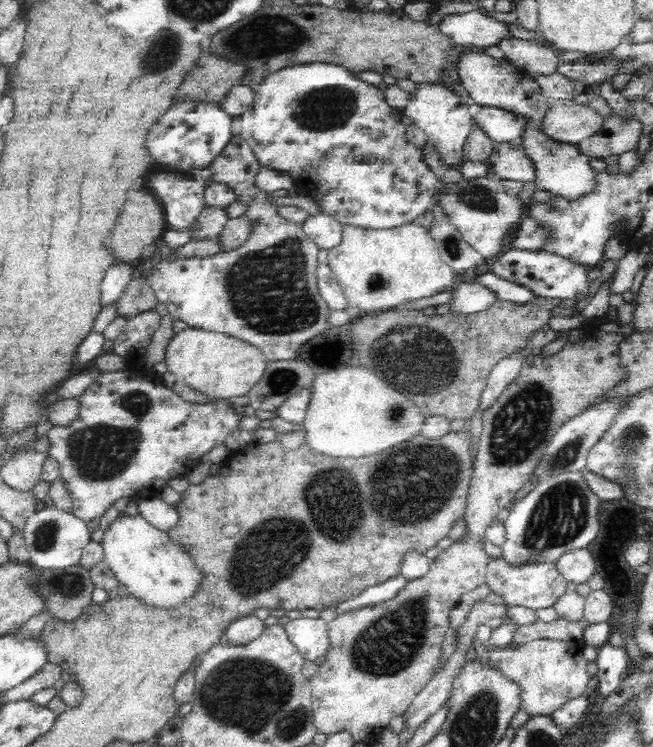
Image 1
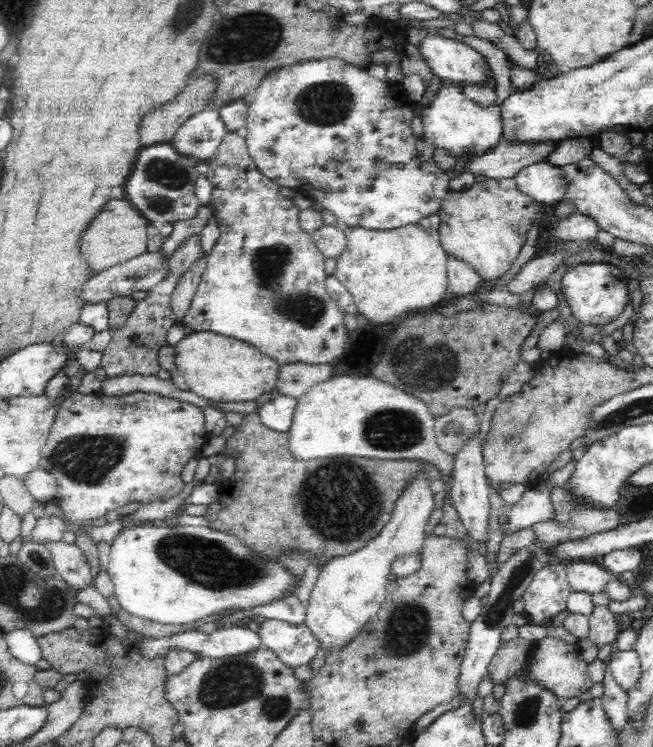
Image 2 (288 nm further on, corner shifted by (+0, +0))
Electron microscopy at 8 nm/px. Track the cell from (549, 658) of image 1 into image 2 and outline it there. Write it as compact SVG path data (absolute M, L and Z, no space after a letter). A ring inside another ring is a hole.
M546 636L542 640L538 640L532 648L532 654L526 662L526 666L522 670L518 670L516 674L508 676L506 680L502 680L500 684L508 686L510 682L518 682L518 684L534 684L534 686L540 686L542 690L548 690L552 692L558 700L566 702L566 700L572 700L572 698L580 698L586 690L590 690L594 686L594 680L590 678L590 666L584 662L582 658L582 650L580 646L572 646L572 644L566 644L562 640L556 640L552 636Z

